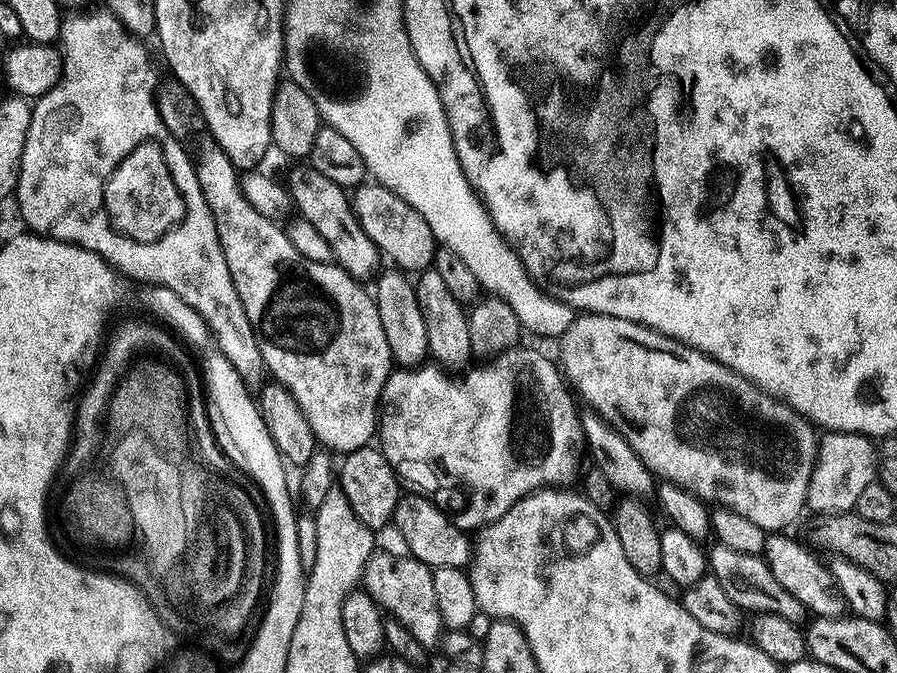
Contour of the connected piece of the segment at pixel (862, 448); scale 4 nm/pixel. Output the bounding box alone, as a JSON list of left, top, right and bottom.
[807,431,878,518]

